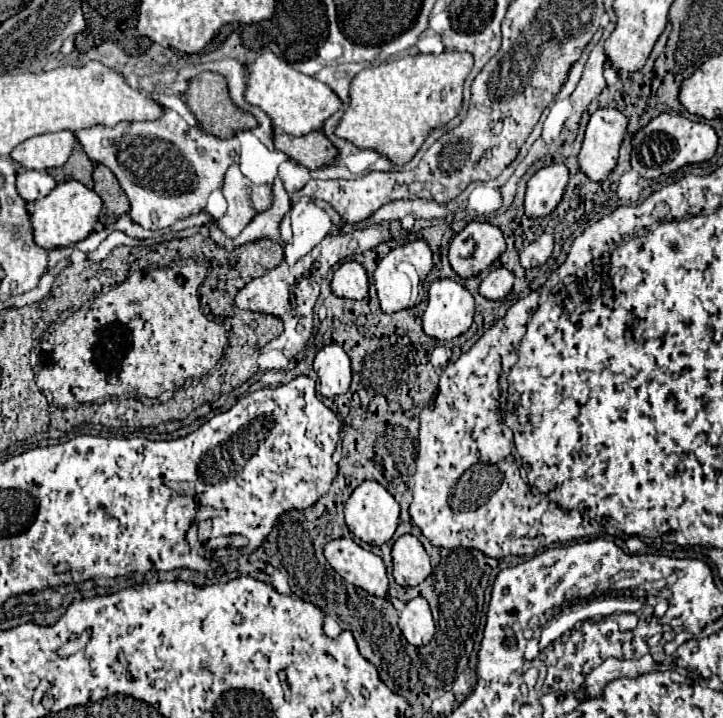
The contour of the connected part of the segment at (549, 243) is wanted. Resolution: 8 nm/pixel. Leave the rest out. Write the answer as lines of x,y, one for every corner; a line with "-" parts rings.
542,234
536,242
532,242
530,246
526,246
520,252
520,264
522,268
536,268
542,266
550,256
552,256
552,248
554,248
554,240
550,234

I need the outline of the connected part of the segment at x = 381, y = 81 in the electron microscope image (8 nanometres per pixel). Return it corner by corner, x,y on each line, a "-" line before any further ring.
468,52
418,54
388,60
356,74
350,88
350,108
344,112
336,134
358,148
370,148
390,158
396,166
408,164
434,128
446,126
462,108
464,80
474,66

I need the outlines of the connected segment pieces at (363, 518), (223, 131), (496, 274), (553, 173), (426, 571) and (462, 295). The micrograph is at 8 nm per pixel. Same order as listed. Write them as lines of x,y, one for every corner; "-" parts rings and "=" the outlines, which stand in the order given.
366,480
346,500
344,514
346,514
348,528
354,532
354,536
358,540
362,540
366,544
372,544
372,546
382,546
396,532
398,516
400,516
400,506
394,500
394,496
382,484
378,484
376,480
=
202,72
196,78
190,80
190,88
186,90
186,106
190,108
190,112
198,118
198,122
202,124
202,128
214,136
222,136
222,138
232,138
242,130
254,130
258,126
256,118
248,112
244,112
242,108
238,108
230,94
228,94
228,84
226,78
214,72
=
496,268
482,280
480,294
488,300
496,300
496,302
504,300
512,290
512,282
514,282
514,274
510,270
=
552,164
538,170
526,190
526,216
544,218
548,216
562,200
568,184
568,168
564,164
=
400,536
392,546
392,576
400,586
418,586
426,576
430,576
430,558
422,542
412,536
=
436,280
428,290
428,306
422,316
424,332
436,340
452,340
464,334
474,316
472,294
454,280

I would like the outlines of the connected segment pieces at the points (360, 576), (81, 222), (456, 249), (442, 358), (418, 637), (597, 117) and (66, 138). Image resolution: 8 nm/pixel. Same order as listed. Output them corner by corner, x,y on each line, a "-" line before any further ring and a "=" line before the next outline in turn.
352,538
330,540
324,546
324,556
346,582
374,596
386,596
388,576
380,556
360,548
=
68,180
64,184
58,184
54,192
44,196
42,200
36,200
30,208
34,240
40,248
48,250
76,244
94,232
94,224
98,222
100,210
102,210
100,196
94,190
86,188
82,182
=
470,222
452,238
448,260
460,278
472,278
490,268
504,250
506,242
498,226
488,222
=
436,346
434,352
432,352
432,356
430,356
430,362
432,362
434,368
446,366
448,360
450,360
450,356
452,356
452,350
448,346
=
424,598
410,600
400,612
398,626
412,646
428,644
434,636
434,620
428,602
=
598,108
592,114
578,154
580,170
590,180
606,180
618,164
618,150
626,136
626,124
628,120
616,108
=
60,130
52,134
34,136
22,144
18,144
10,158
20,162
28,170
46,170
64,166
68,160
72,146
76,144
76,136
70,130

